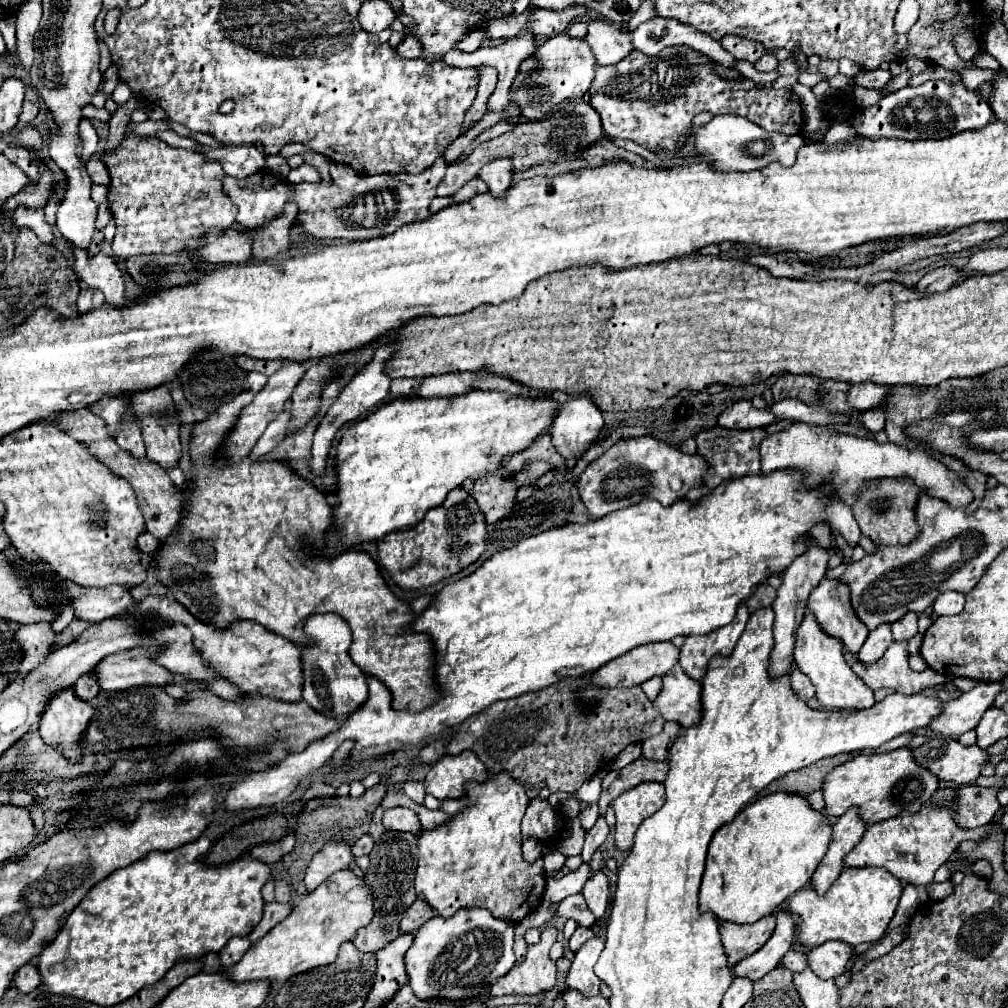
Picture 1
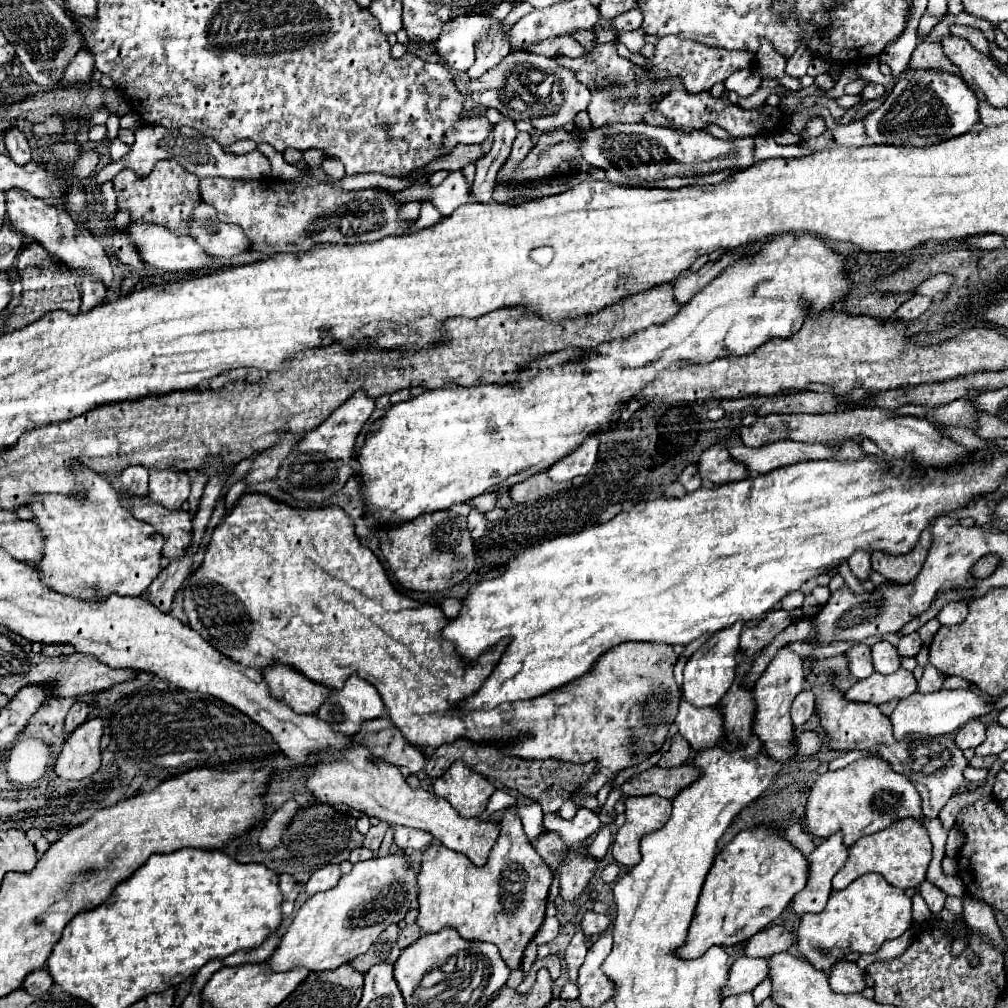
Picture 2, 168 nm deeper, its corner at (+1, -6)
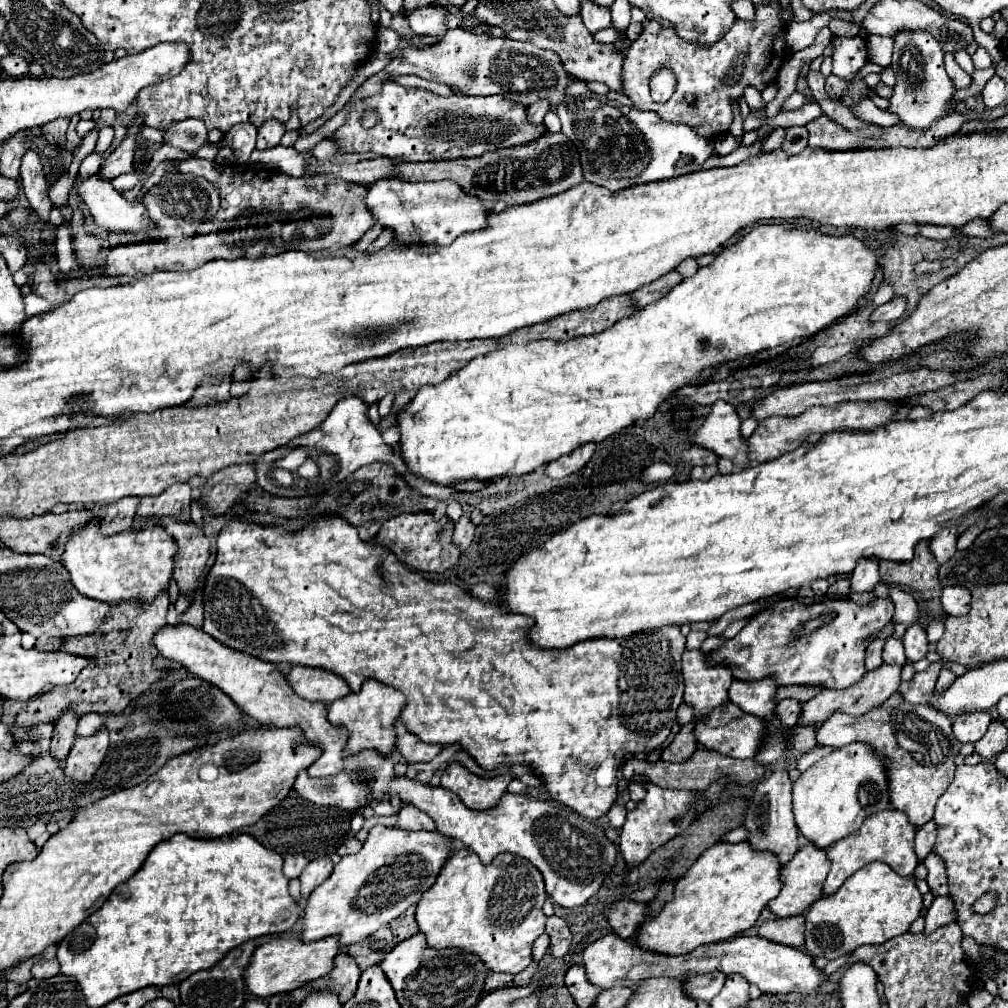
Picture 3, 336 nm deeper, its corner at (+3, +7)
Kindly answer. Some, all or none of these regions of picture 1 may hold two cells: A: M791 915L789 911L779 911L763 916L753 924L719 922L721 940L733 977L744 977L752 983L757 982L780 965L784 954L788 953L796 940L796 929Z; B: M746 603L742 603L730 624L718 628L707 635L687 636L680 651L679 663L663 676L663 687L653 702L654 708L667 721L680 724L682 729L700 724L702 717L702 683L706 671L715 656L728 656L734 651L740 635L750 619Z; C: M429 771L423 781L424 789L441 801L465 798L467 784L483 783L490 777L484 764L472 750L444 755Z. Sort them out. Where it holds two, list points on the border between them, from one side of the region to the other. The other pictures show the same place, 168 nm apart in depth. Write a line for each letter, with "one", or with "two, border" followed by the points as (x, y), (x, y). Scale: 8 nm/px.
A: two, border (775, 914), (775, 927), (768, 939), (756, 951), (731, 967)
B: two, border (679, 662), (680, 667), (687, 675), (700, 682)
C: one

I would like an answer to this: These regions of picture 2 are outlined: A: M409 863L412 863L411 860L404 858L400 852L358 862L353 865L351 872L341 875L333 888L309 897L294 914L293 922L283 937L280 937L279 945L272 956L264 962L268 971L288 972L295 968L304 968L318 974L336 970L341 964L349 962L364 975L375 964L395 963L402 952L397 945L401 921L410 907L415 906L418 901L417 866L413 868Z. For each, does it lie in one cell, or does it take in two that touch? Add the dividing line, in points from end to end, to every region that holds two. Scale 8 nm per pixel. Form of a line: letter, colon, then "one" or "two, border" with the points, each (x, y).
A: two, border (400, 923), (391, 923), (365, 951), (356, 955), (349, 962)

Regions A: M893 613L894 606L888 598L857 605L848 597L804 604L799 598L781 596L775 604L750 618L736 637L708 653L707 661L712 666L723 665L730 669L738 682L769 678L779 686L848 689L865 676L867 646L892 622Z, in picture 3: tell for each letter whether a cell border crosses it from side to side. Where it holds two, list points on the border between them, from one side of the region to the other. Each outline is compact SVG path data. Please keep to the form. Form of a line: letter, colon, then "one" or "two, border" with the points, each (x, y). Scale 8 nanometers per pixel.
A: one

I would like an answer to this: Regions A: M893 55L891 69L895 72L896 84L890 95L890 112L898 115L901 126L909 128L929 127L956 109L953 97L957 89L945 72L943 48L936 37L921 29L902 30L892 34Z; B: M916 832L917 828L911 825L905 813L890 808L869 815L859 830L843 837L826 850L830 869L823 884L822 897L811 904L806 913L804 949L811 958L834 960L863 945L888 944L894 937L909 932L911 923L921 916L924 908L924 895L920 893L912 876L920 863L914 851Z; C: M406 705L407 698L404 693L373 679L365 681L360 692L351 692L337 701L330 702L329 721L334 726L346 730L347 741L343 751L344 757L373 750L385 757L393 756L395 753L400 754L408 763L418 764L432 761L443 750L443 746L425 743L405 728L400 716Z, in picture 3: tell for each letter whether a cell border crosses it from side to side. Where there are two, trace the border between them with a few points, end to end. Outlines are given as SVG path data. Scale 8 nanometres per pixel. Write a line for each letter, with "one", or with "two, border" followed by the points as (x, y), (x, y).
A: one
B: two, border (911, 876), (898, 874), (881, 860), (868, 862), (855, 870), (832, 895), (822, 896)
C: two, border (399, 720), (395, 723), (396, 752)

